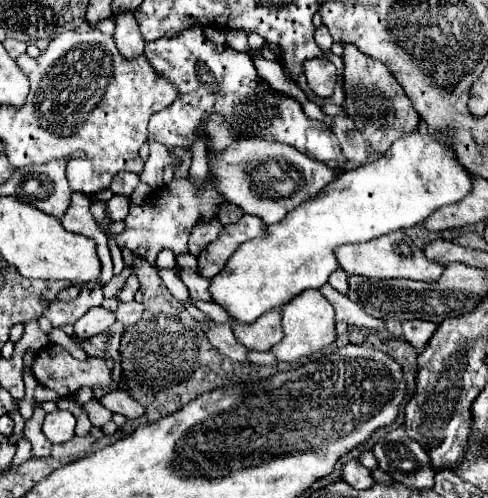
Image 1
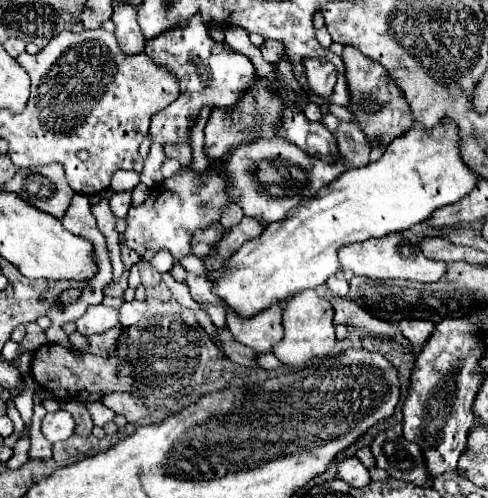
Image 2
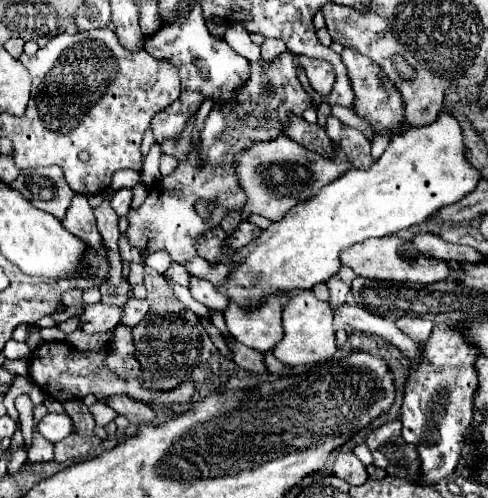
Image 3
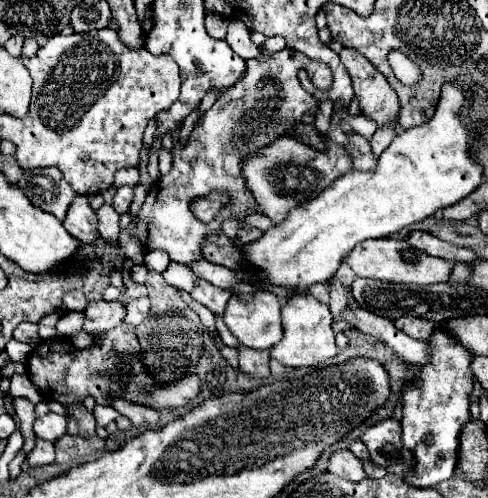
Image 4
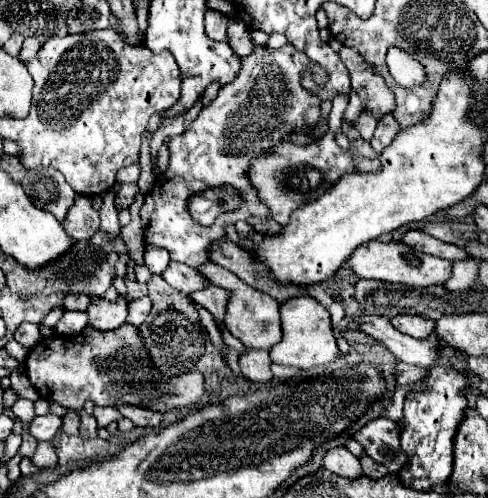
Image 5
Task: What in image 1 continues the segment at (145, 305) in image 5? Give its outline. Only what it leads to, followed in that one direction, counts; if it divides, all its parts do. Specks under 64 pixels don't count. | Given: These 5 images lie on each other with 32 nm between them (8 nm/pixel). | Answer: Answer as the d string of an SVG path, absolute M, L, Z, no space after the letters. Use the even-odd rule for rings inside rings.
M126 302L126 304L120 304L118 310L116 310L116 318L124 324L124 326L130 326L130 324L136 324L140 320L144 312L144 306L140 302Z

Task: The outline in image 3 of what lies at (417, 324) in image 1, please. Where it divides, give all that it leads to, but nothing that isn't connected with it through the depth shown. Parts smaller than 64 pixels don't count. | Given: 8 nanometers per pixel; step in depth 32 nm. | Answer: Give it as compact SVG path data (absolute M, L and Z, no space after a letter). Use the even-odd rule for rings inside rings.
M400 318L396 322L396 326L406 336L410 336L412 340L416 340L420 344L424 344L430 338L430 332L432 332L432 322L430 320L422 320L422 318Z

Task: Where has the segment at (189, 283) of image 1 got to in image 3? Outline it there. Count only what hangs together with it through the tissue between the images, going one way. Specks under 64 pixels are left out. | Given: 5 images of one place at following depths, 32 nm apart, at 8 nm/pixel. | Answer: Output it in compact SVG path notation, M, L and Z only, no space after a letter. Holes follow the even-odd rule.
M190 276L190 292L192 292L192 298L202 302L204 306L208 308L216 308L216 310L226 310L228 306L228 298L224 294L220 294L216 290L216 286L208 280L202 280L202 278L196 278L196 276Z

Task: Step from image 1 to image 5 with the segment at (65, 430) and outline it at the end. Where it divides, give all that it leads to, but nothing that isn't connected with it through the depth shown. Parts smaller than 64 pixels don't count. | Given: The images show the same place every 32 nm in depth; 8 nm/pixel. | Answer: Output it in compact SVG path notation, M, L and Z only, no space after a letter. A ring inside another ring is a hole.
M46 414L46 416L36 416L34 422L30 424L30 432L36 440L54 440L62 430L62 416L56 414Z

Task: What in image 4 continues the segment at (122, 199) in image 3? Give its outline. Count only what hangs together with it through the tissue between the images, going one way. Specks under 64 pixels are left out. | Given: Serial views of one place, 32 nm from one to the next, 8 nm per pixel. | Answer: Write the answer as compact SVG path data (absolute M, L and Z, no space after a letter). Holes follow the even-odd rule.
M122 186L116 190L116 196L112 200L112 206L118 214L126 214L128 208L130 208L130 202L132 202L132 196L134 196L134 188L132 186Z

